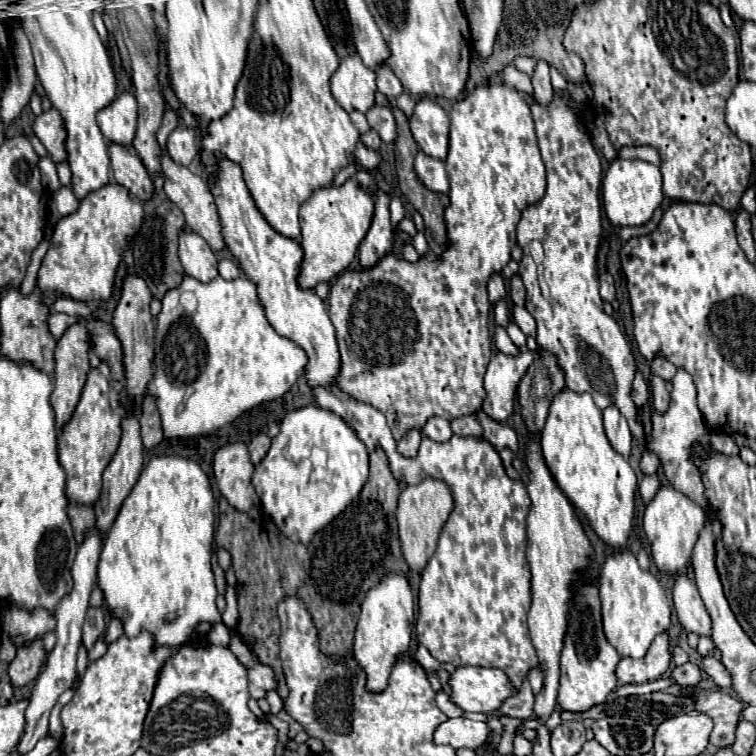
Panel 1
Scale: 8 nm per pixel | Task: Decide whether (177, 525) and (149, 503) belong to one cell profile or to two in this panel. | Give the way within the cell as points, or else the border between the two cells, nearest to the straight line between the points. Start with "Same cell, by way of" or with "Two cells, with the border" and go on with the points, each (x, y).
Same cell, by way of (167, 508)

